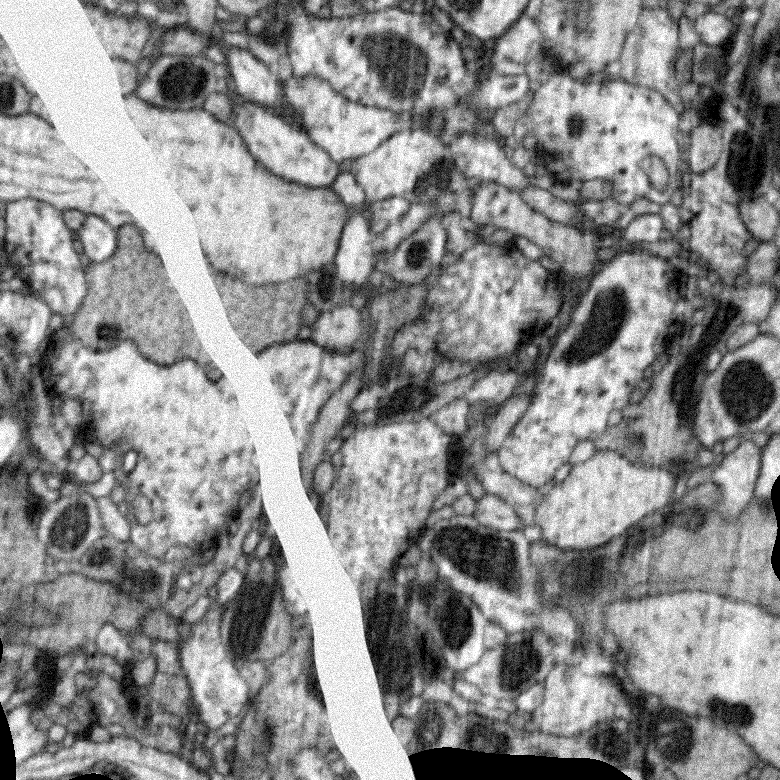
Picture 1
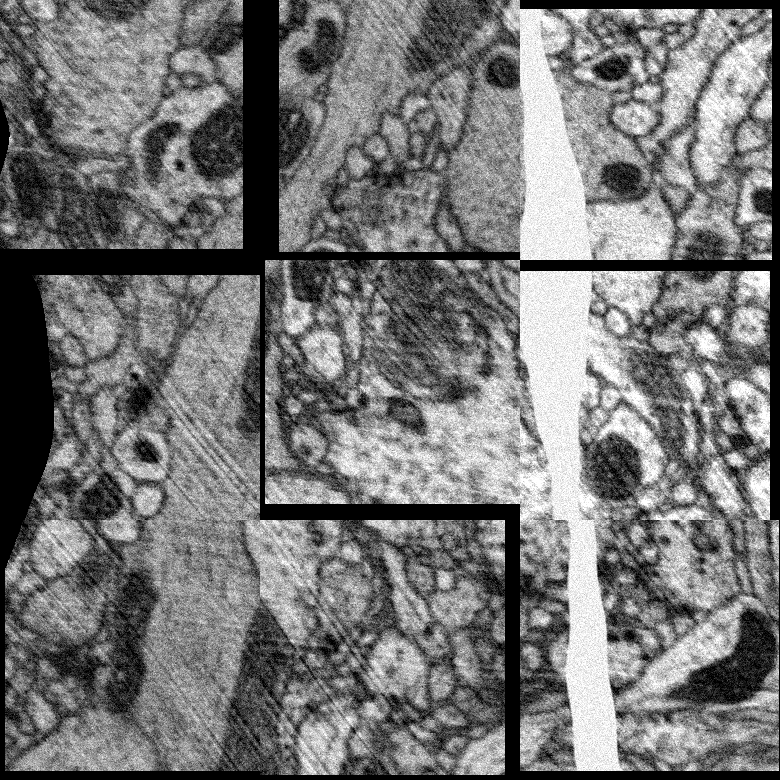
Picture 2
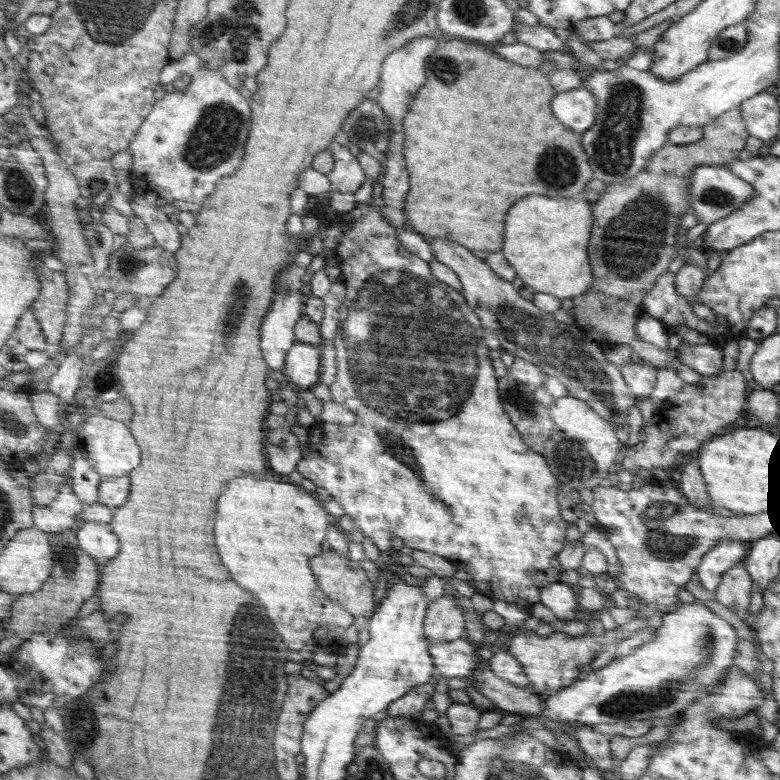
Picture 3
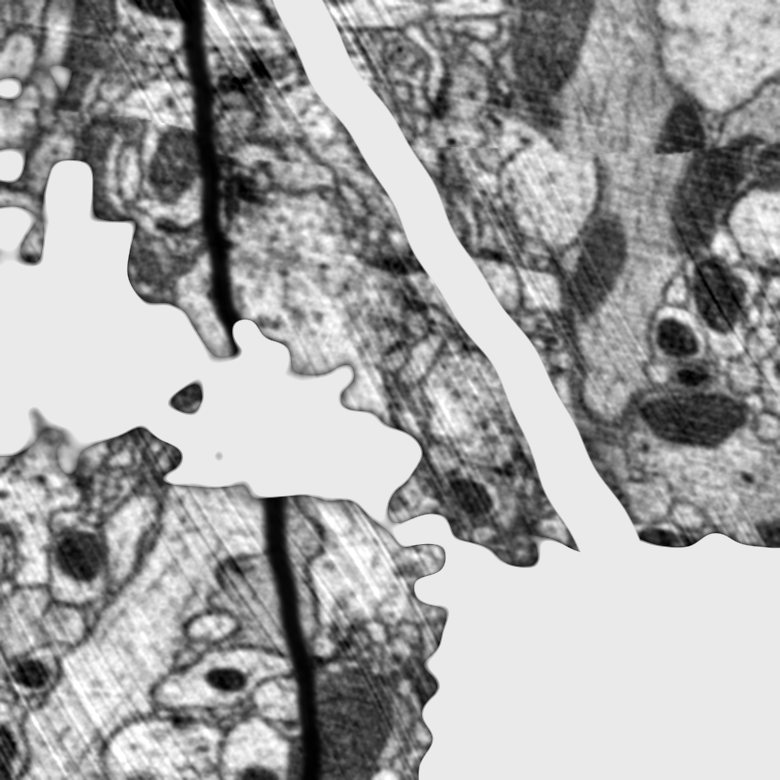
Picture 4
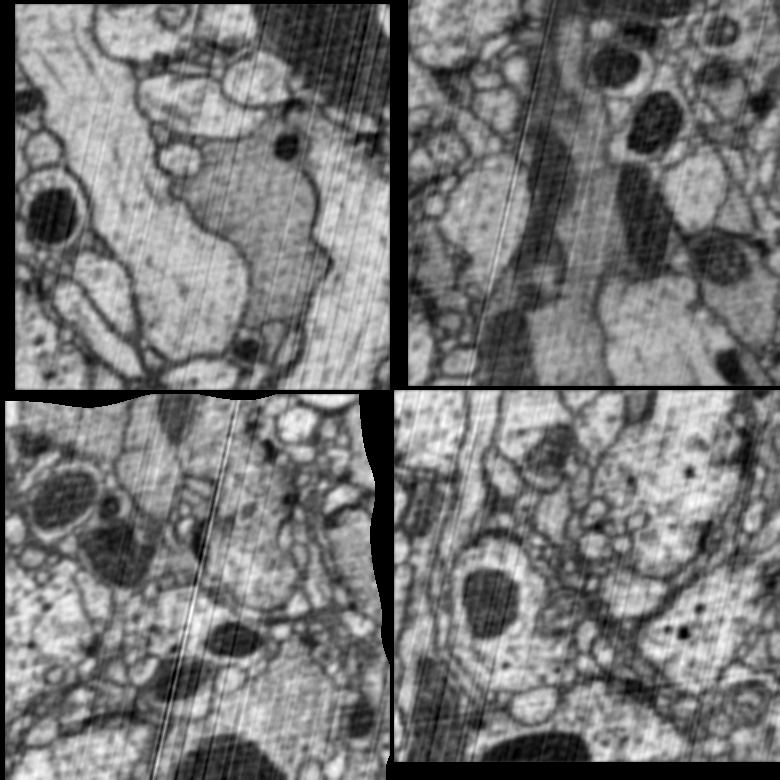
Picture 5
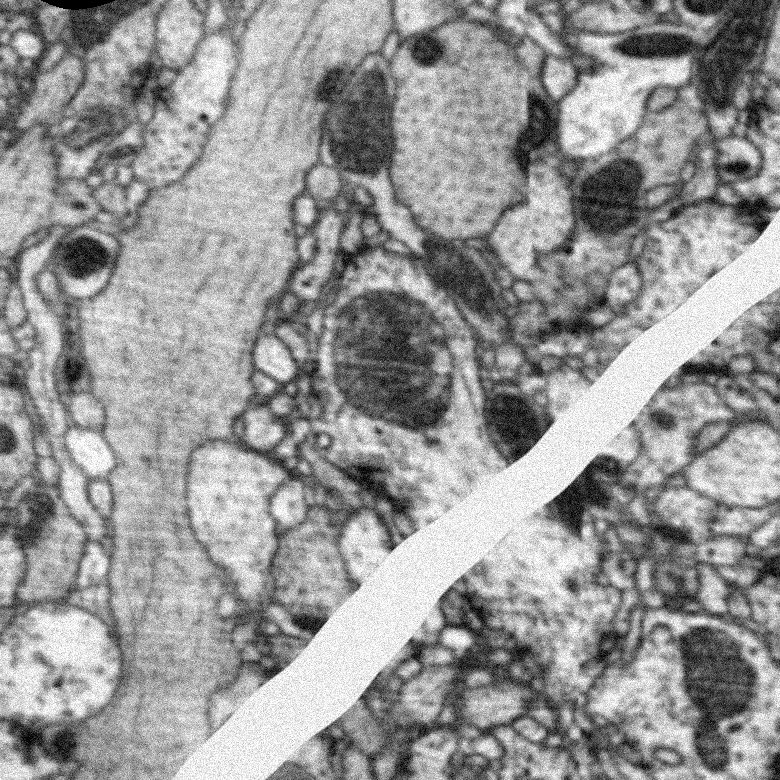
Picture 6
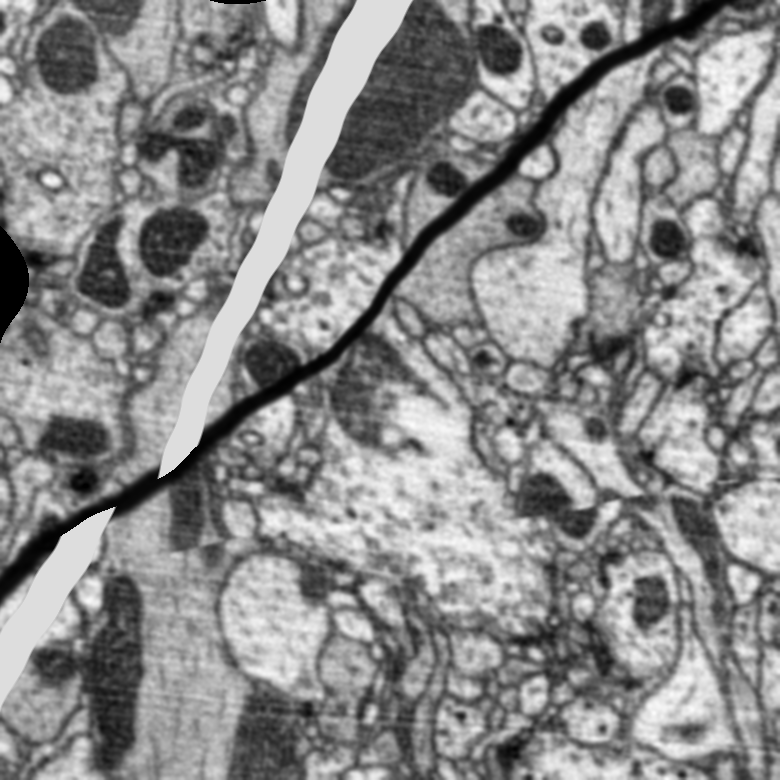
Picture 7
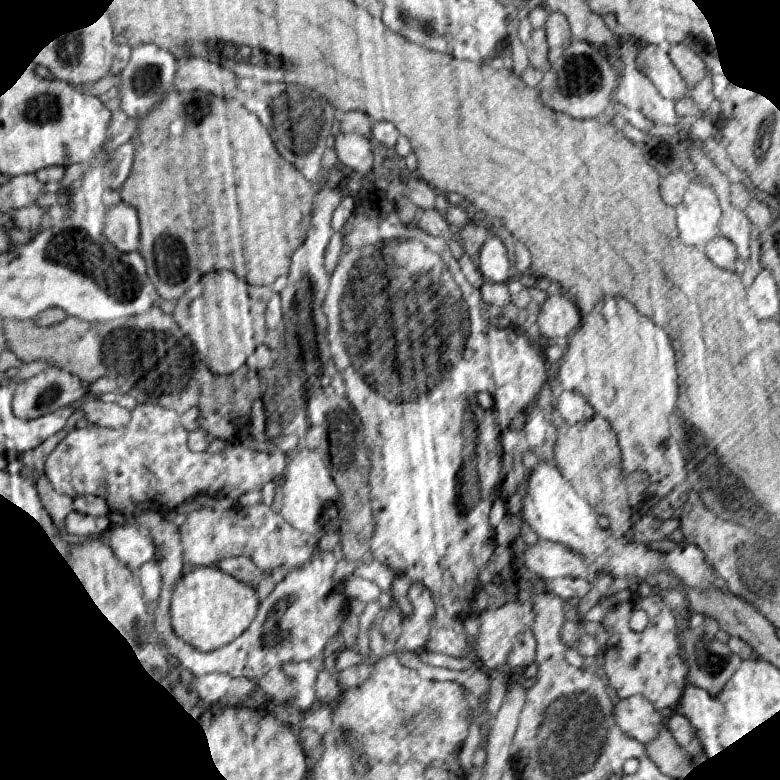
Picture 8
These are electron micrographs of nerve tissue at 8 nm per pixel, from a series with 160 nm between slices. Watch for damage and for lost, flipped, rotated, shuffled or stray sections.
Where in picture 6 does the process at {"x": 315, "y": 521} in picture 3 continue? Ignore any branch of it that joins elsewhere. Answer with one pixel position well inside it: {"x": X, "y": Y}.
{"x": 232, "y": 491}

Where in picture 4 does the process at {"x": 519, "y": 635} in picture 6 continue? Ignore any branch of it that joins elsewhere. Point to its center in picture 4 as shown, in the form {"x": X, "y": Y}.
{"x": 319, "y": 319}

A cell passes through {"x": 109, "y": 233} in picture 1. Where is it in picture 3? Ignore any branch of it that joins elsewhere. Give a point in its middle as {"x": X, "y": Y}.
{"x": 577, "y": 108}

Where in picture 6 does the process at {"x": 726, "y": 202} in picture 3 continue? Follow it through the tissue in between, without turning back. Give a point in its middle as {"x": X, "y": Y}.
{"x": 736, "y": 158}

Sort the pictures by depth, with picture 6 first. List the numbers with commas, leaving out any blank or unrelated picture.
6, 8, 3, 2, 7, 4, 5, 1

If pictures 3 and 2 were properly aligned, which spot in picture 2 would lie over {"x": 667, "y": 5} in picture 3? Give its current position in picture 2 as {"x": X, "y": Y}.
{"x": 729, "y": 18}

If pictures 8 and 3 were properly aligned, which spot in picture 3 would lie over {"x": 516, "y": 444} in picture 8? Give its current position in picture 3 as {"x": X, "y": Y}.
{"x": 392, "y": 521}

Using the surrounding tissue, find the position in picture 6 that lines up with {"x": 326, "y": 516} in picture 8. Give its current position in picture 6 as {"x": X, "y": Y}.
{"x": 605, "y": 465}

